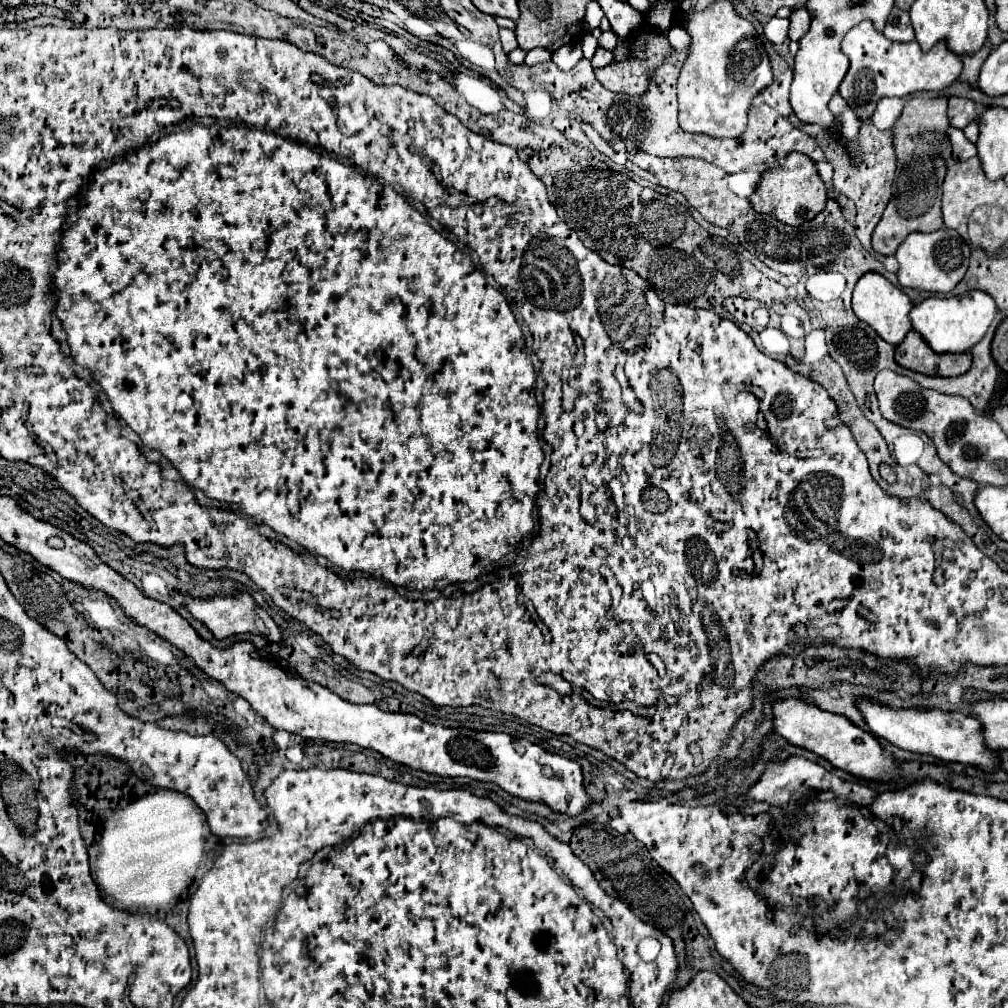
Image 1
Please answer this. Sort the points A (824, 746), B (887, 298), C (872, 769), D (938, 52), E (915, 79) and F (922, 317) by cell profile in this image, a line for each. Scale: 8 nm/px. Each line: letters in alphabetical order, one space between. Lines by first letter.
A C
B
D E
F

